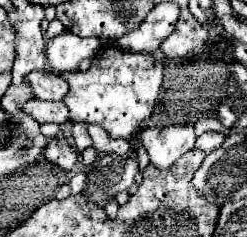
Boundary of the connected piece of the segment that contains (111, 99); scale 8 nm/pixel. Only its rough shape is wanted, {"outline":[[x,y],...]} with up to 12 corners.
{"outline":[[98,49],[66,71],[70,123],[128,139],[152,115],[164,63]]}

